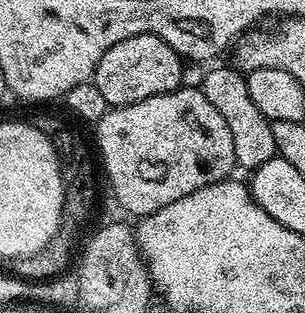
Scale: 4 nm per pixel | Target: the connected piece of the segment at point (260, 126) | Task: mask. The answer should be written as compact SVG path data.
M235 67L227 68L210 70L198 81L198 88L206 95L206 100L218 110L218 115L226 119L226 127L230 127L230 135L234 135L234 159L237 166L241 170L244 168L245 171L251 171L277 156L271 131L272 122L262 115L262 111L258 111L254 99L250 99L247 76Z

